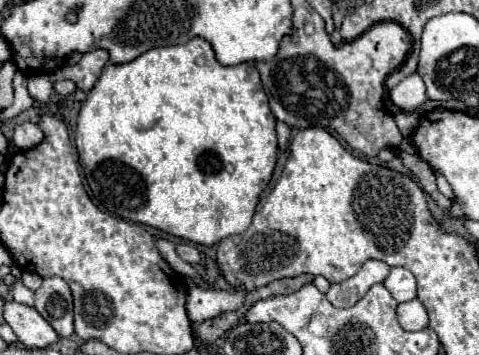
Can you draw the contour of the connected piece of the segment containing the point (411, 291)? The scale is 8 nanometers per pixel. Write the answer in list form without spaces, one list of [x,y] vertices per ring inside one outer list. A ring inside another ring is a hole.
[[[391,268],[383,286],[391,292],[397,302],[409,302],[417,296],[415,276],[407,268]]]

